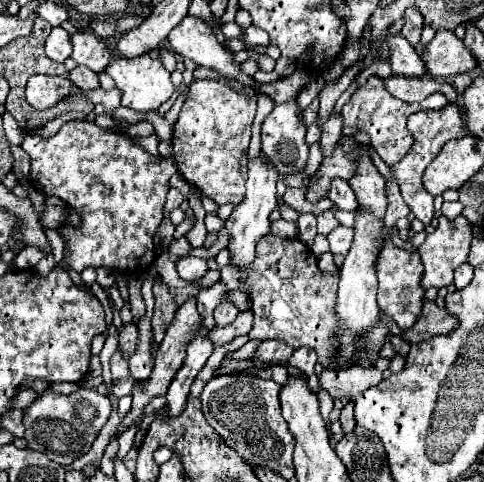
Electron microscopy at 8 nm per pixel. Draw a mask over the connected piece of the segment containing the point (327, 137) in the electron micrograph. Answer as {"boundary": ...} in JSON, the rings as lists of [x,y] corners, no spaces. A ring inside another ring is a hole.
{"boundary":[[[329,116],[329,120],[323,124],[323,134],[321,134],[321,152],[331,154],[333,146],[341,138],[341,116]]]}

